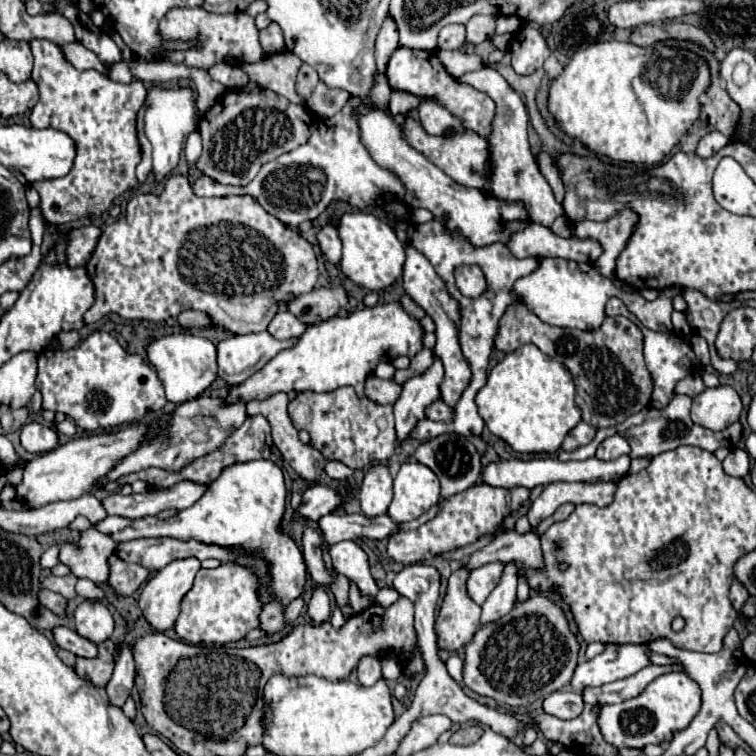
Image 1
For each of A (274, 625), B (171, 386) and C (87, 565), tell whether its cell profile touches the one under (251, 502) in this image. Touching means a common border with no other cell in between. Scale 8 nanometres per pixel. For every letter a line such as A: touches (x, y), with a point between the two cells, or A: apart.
A: touches (278, 603)
B: apart
C: touches (104, 533)

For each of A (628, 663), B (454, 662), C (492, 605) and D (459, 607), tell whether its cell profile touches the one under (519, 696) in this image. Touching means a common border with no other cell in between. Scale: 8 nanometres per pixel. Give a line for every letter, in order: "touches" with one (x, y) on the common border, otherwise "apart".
A: touches (572, 674)
B: touches (461, 671)
C: touches (501, 615)
D: touches (473, 635)

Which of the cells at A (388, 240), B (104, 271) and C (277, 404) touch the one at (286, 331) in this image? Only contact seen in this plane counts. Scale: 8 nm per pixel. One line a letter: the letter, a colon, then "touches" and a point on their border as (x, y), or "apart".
A: apart
B: touches (273, 317)
C: apart

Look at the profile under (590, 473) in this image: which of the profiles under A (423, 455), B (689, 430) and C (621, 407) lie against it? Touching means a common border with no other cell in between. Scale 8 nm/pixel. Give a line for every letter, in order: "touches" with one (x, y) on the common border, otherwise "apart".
A: touches (479, 474)
B: touches (575, 460)
C: apart

